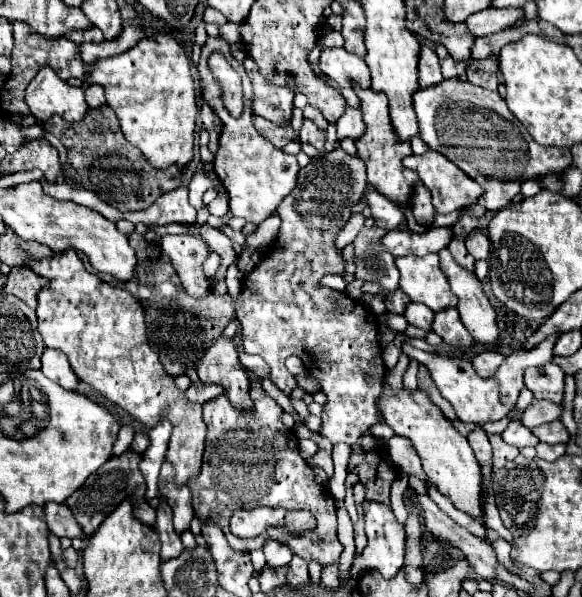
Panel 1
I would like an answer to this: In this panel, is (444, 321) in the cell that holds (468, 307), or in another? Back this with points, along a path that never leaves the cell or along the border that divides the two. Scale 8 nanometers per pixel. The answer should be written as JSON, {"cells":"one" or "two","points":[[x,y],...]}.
{"cells":"two","points":[[456,308],[459,311],[462,323],[476,343]]}

